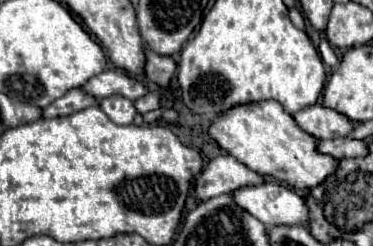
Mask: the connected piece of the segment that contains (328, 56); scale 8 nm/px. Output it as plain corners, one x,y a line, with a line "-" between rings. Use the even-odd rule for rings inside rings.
321,38
318,51
320,53
320,56
325,64
328,66
335,67
337,63
339,62
337,56
333,52
330,44
326,40
326,38

